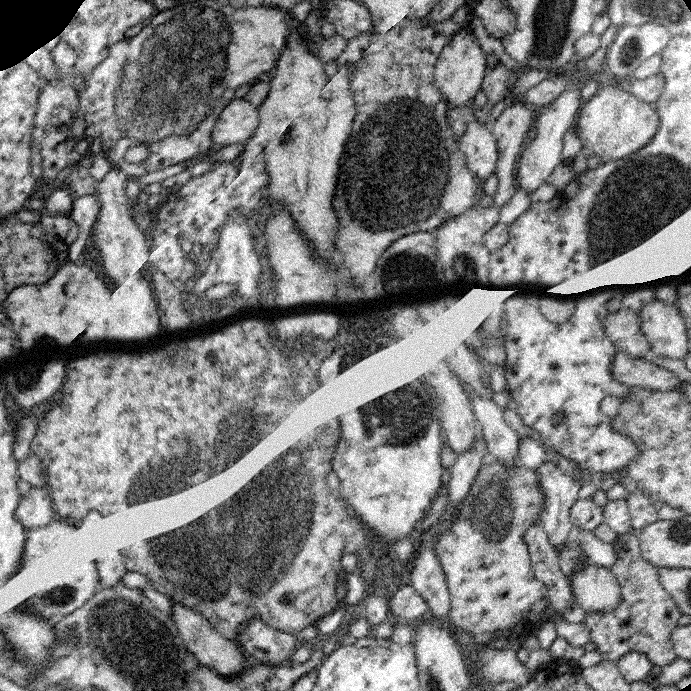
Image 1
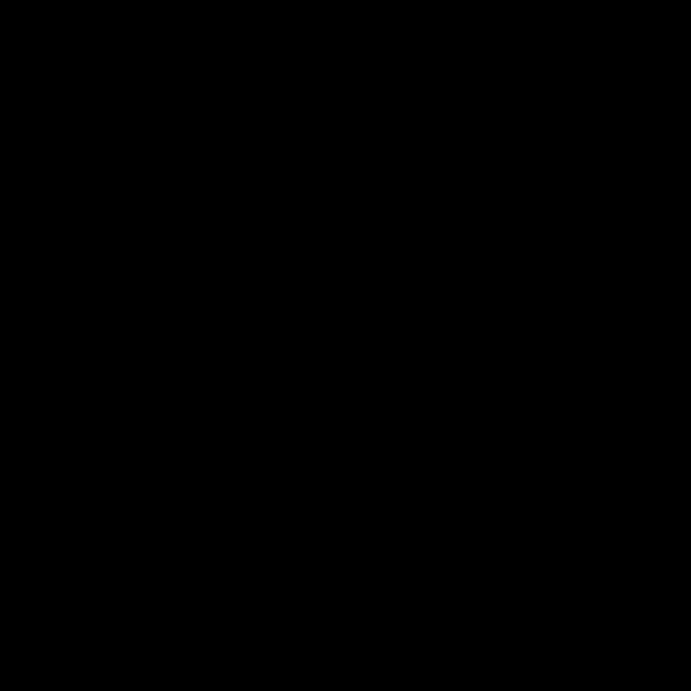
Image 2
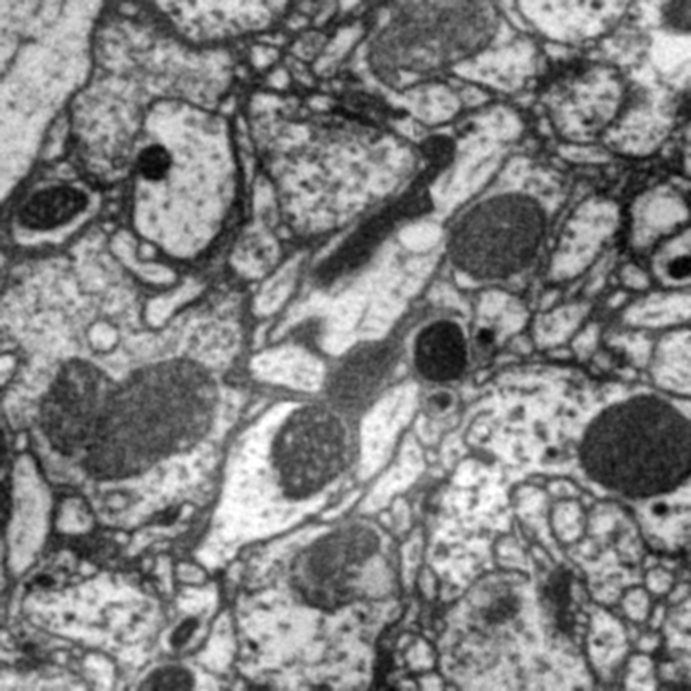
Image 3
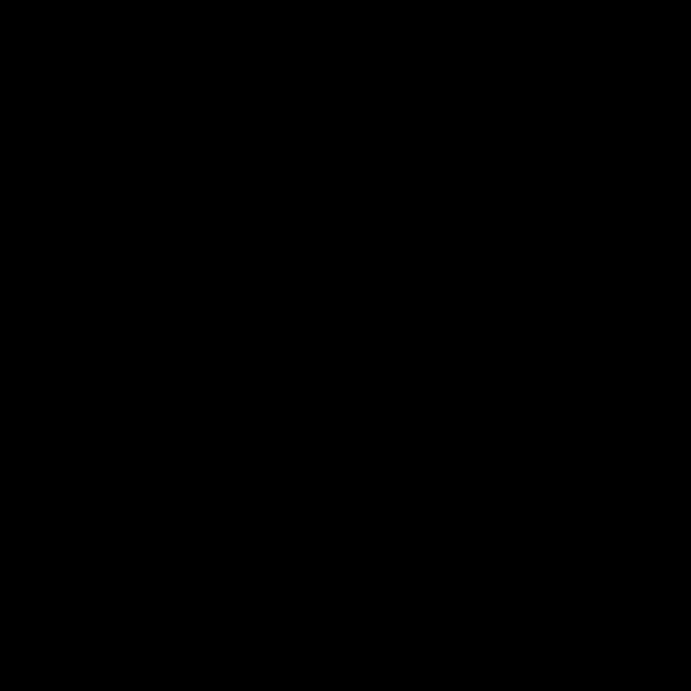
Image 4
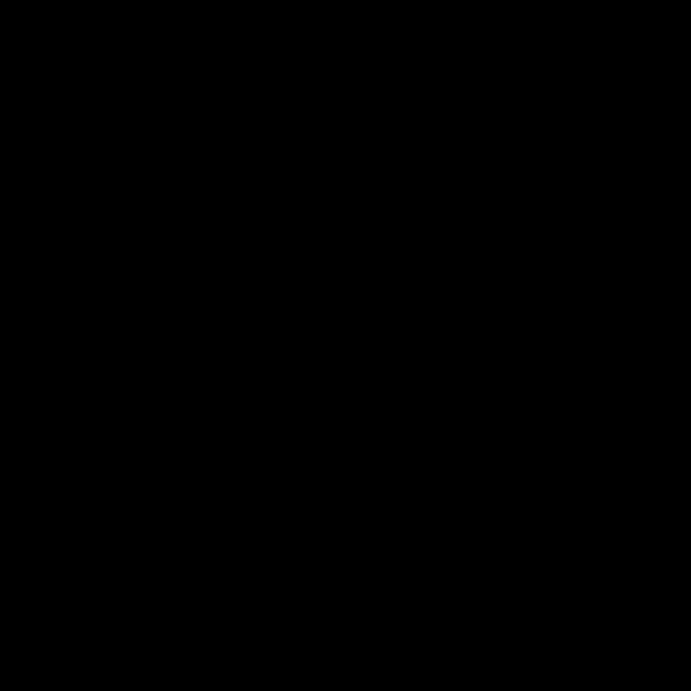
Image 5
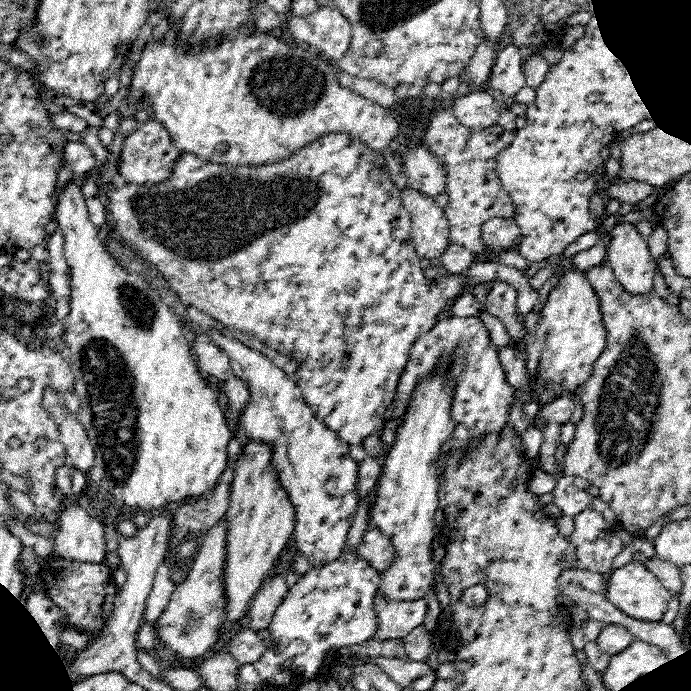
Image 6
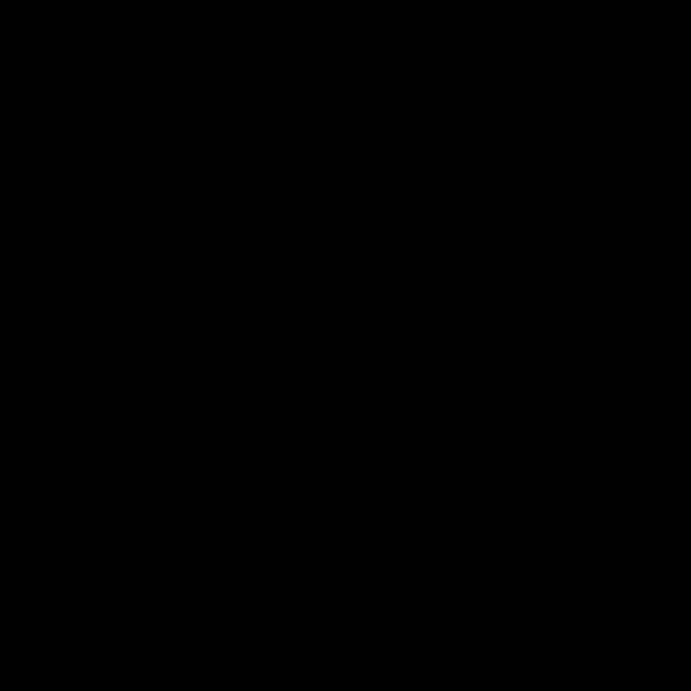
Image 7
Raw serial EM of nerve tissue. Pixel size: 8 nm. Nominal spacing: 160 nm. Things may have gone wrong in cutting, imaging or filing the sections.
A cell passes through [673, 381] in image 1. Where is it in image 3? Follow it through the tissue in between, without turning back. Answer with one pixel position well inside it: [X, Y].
[512, 555]

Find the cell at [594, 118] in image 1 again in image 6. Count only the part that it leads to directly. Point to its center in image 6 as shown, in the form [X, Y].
[659, 156]

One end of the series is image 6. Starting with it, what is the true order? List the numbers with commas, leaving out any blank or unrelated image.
6, 3, 1

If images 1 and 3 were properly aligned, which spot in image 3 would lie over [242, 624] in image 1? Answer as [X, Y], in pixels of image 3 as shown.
[70, 480]

